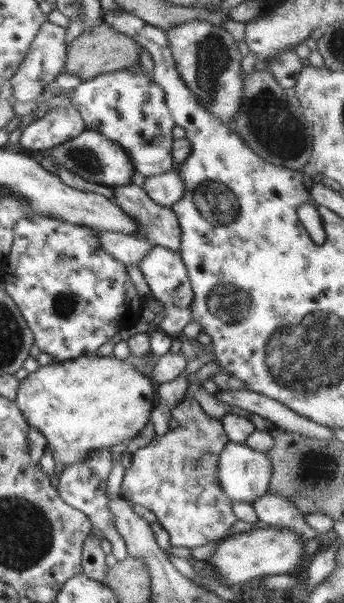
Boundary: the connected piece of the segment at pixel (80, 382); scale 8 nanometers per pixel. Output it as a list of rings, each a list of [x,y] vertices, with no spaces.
[[[97,354],[79,357],[76,359],[67,359],[59,363],[53,363],[45,366],[40,366],[34,373],[29,373],[25,379],[20,381],[20,385],[16,394],[17,406],[23,413],[25,420],[28,422],[29,427],[36,428],[46,438],[48,444],[47,449],[53,454],[55,462],[60,462],[64,466],[71,464],[81,464],[85,462],[85,459],[90,456],[96,448],[107,448],[120,444],[121,442],[127,442],[128,439],[135,438],[150,421],[151,410],[155,407],[155,386],[152,380],[147,375],[143,375],[137,371],[135,366],[132,365],[131,358],[120,360],[116,357],[98,357]]]

